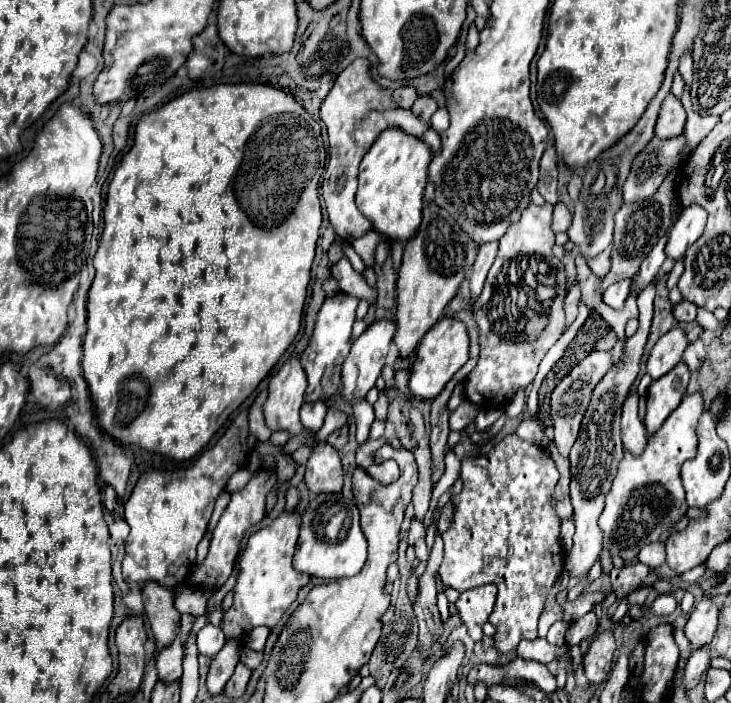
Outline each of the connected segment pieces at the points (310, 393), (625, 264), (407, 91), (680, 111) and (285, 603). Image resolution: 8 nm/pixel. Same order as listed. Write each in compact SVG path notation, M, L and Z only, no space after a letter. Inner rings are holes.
M340 291L332 297L326 297L324 305L320 307L310 345L300 355L300 361L302 361L300 365L308 377L308 387L306 387L306 401L308 403L310 401L326 401L340 387L342 363L352 347L352 323L356 321L358 301L360 301L358 297Z
M668 175L652 197L648 197L644 201L622 203L622 207L616 213L616 225L614 225L612 265L610 265L610 271L604 277L600 277L598 289L602 287L602 291L604 291L612 283L616 283L620 279L632 279L638 273L640 263L652 251L652 245L656 245L656 241L660 237L664 237L668 233L668 229L672 227L672 201L674 201L674 177Z
M400 87L400 89L396 89L392 95L394 95L392 101L394 101L398 107L402 107L402 109L410 109L412 103L414 103L414 99L418 97L412 87Z
M668 93L666 99L662 101L660 113L658 113L658 121L656 121L656 137L660 139L668 139L668 137L676 137L682 133L686 123L686 111L682 107L682 101L674 95Z
M284 511L278 519L272 521L268 529L258 529L248 537L246 547L238 555L238 577L234 585L234 603L222 617L222 631L226 639L236 639L240 643L246 641L246 635L256 625L276 627L286 609L296 601L298 591L308 585L310 575L298 573L292 567L292 555L296 549L300 531L300 517L296 513Z

